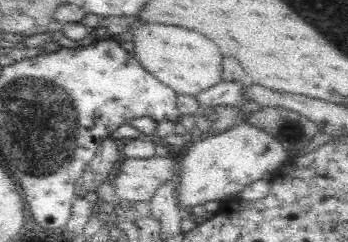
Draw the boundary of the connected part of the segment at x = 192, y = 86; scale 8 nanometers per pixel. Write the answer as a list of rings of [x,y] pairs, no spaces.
[[[133,21],[129,32],[133,34],[135,50],[132,55],[147,72],[164,85],[171,87],[177,95],[195,97],[222,81],[222,54],[219,48],[193,30],[183,30],[177,26],[151,26]]]

